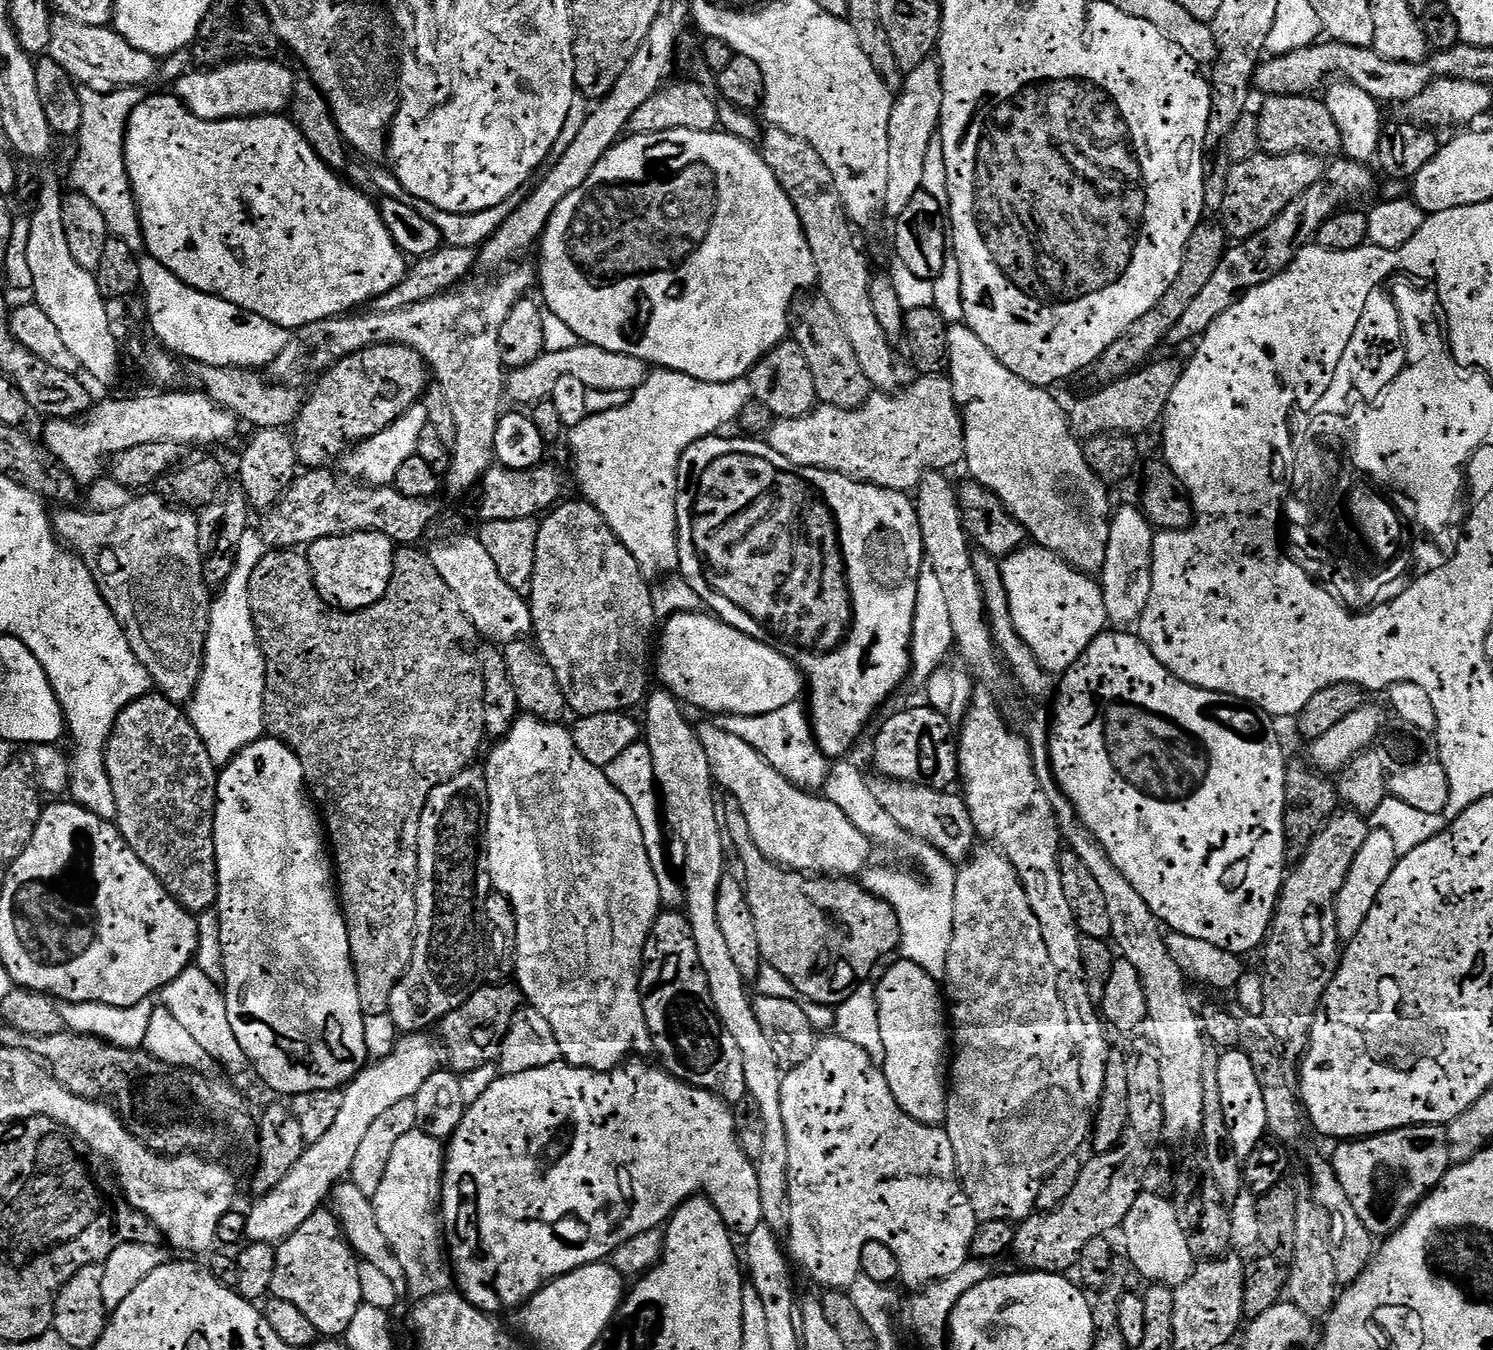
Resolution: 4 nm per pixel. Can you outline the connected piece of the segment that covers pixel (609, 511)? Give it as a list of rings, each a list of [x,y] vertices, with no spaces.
[[[652,370],[640,381],[640,387],[627,397],[624,405],[604,412],[585,415],[581,424],[571,429],[568,444],[576,463],[576,484],[583,499],[600,512],[631,563],[641,573],[668,572],[677,567],[676,559],[676,470],[680,455],[692,444],[712,438],[723,424],[737,419],[753,399],[747,379],[730,382],[702,382],[681,372]]]

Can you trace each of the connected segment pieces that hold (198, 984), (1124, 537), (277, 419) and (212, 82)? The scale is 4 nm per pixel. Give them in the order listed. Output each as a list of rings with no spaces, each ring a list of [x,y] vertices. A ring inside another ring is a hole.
[[[190,966],[178,978],[174,978],[162,989],[162,1007],[174,1017],[196,1039],[199,1051],[212,1057],[213,1061],[224,1064],[245,1063],[244,1051],[238,1046],[230,1030],[230,1018],[226,1018],[226,1002],[223,991],[197,966]]]
[[[1136,506],[1124,508],[1116,517],[1114,516],[1111,517],[1106,533],[1106,543],[1102,553],[1104,569],[1101,570],[1100,576],[1098,575],[1098,583],[1104,595],[1108,624],[1135,625],[1139,621],[1142,610],[1145,609],[1152,581],[1151,573],[1145,570],[1152,559],[1150,525],[1143,511]]]
[[[210,368],[203,374],[209,399],[217,407],[231,412],[237,421],[244,423],[245,420],[246,423],[253,424],[253,429],[287,429],[300,410],[302,400],[301,397],[296,397],[295,387],[265,382],[259,371],[250,368]]]
[[[241,58],[218,68],[192,70],[188,72],[174,88],[174,95],[180,99],[188,111],[202,120],[238,120],[250,116],[271,116],[281,111],[280,104],[272,100],[272,64],[268,60],[248,60]]]

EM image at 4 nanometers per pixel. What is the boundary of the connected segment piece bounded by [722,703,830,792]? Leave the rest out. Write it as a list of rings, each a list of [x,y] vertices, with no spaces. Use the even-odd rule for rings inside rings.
[[[795,703],[762,716],[725,717],[722,728],[727,734],[750,745],[792,784],[814,792],[825,782],[830,762],[816,747],[805,711],[803,714],[800,707],[801,705]]]

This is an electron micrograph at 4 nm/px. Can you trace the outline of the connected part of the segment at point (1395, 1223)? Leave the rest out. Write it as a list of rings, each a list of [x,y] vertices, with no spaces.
[[[1436,1126],[1396,1128],[1392,1132],[1349,1140],[1337,1148],[1340,1149],[1331,1154],[1330,1161],[1337,1172],[1338,1182],[1341,1183],[1354,1214],[1376,1238],[1384,1238],[1395,1232],[1403,1224],[1404,1217],[1435,1187],[1450,1167],[1450,1149],[1442,1137],[1441,1129]]]

